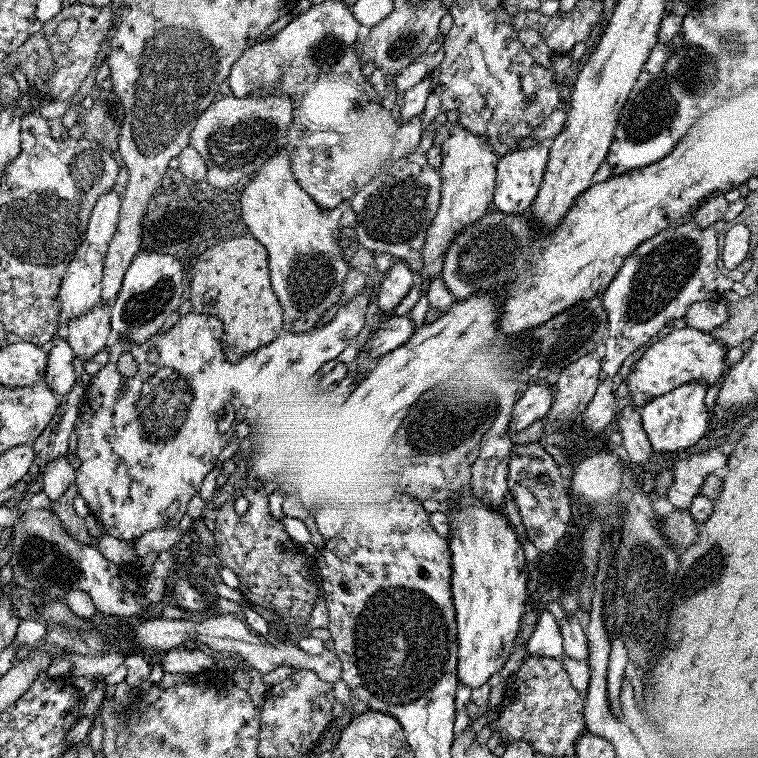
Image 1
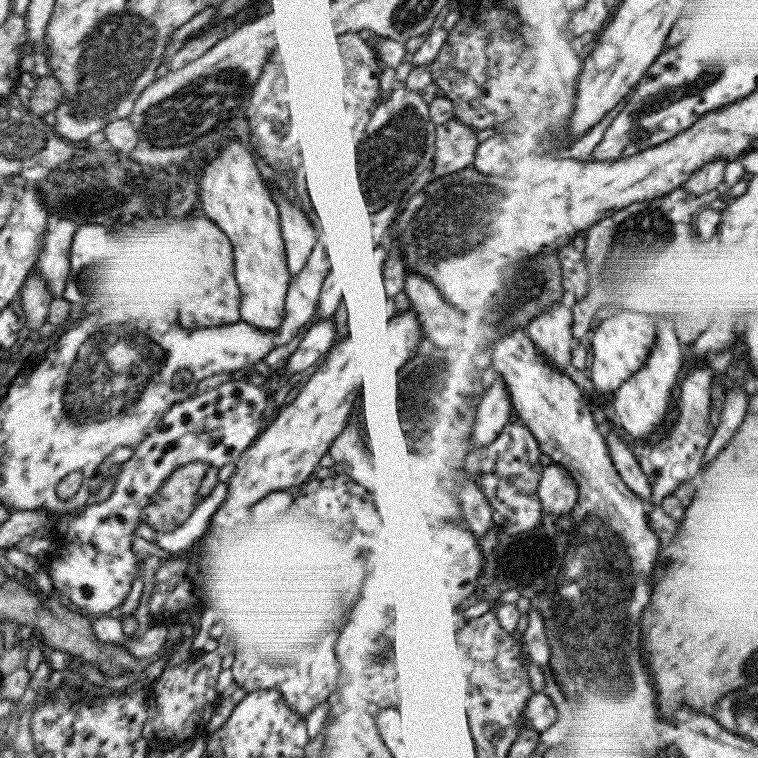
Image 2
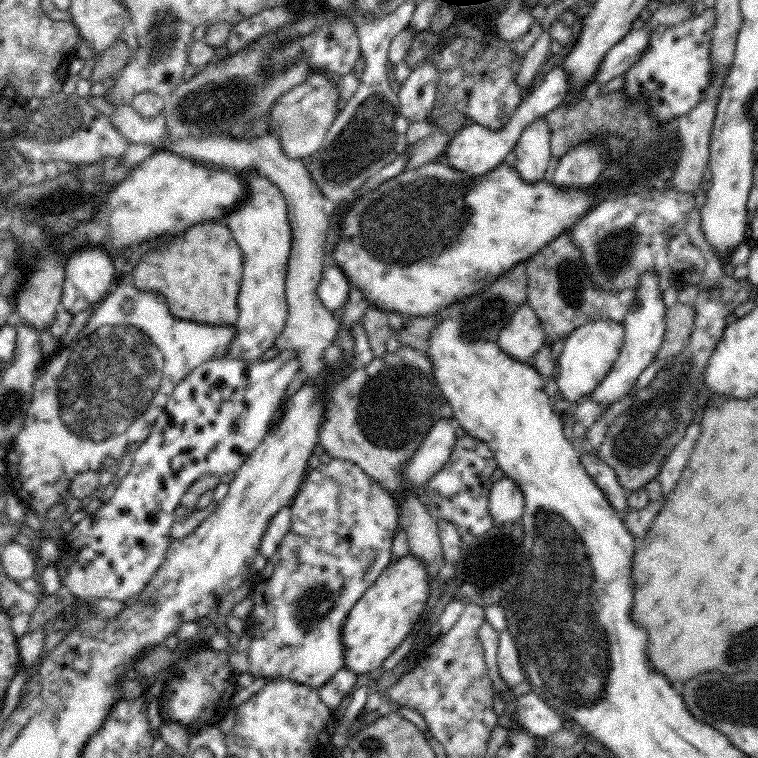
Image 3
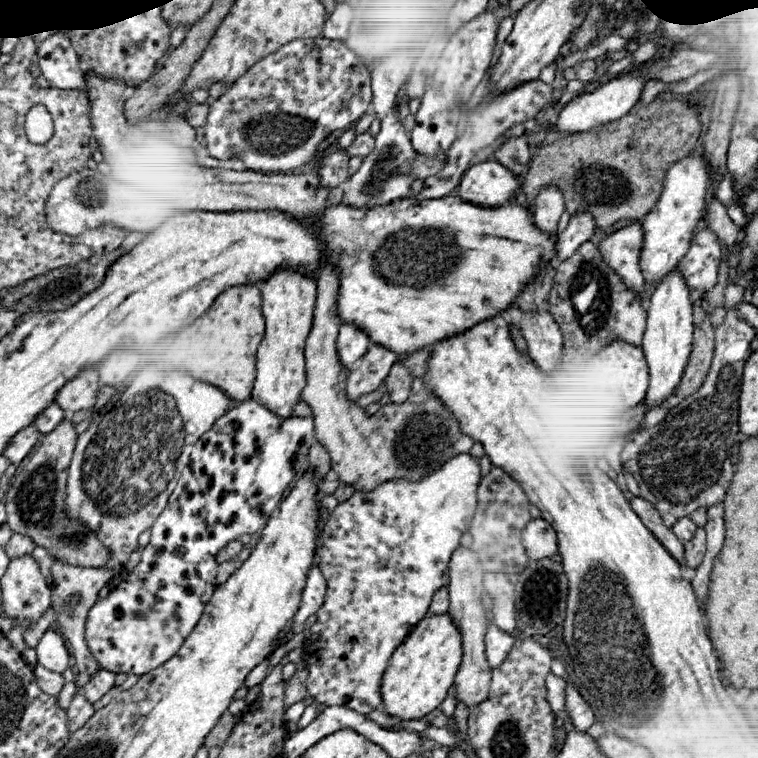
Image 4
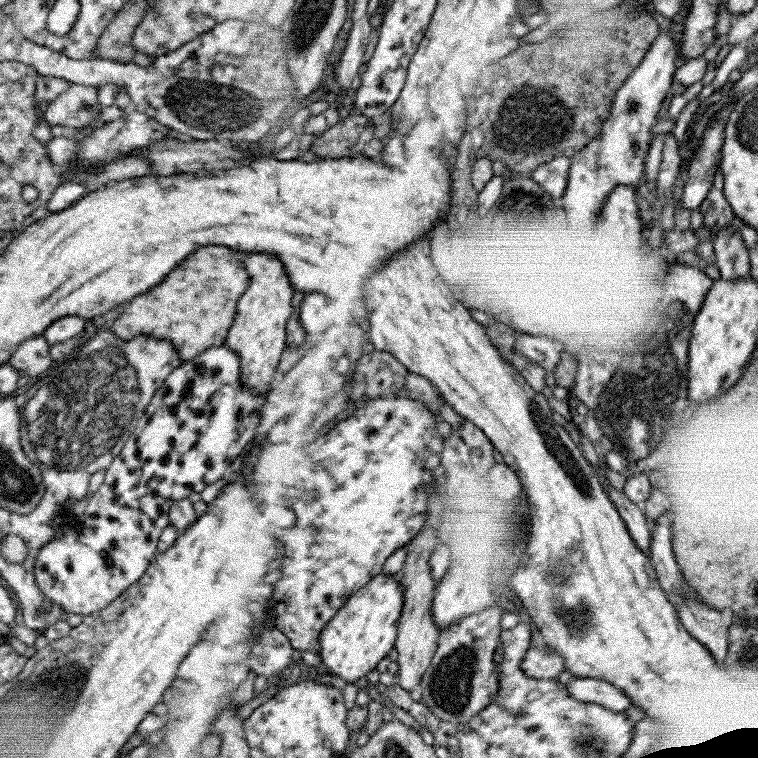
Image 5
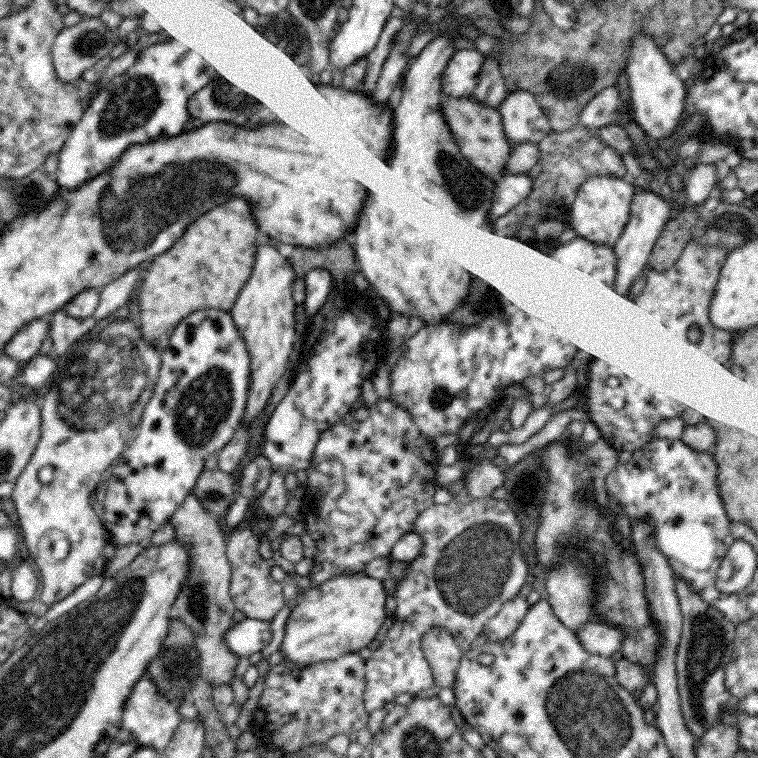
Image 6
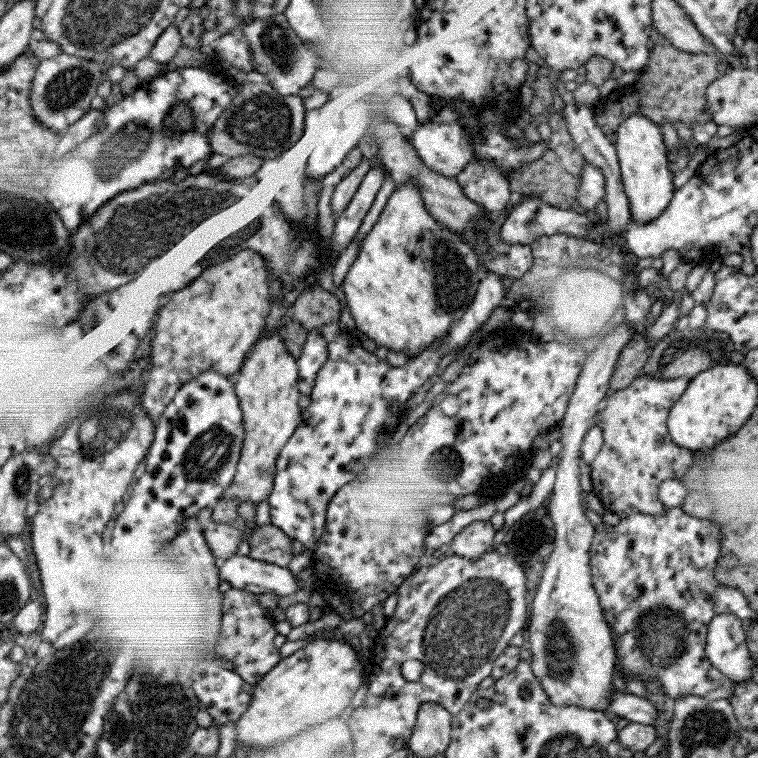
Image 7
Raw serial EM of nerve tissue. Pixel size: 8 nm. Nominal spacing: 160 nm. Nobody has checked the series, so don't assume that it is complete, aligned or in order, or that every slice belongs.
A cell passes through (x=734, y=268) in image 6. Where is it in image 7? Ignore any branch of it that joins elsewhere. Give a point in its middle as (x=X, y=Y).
(x=718, y=399)

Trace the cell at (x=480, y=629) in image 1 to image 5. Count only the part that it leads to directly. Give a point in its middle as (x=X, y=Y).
(x=352, y=645)

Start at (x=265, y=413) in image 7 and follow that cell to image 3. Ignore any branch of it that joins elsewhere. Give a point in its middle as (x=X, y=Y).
(x=260, y=224)

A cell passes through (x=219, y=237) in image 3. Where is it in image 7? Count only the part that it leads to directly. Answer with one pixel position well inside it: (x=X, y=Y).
(x=209, y=327)

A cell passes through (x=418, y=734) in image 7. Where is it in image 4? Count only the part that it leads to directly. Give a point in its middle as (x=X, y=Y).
(x=471, y=686)

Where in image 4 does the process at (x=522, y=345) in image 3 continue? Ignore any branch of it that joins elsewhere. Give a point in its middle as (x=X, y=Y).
(x=544, y=338)

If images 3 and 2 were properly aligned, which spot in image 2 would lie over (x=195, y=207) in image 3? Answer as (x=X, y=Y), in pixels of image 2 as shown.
(x=190, y=218)

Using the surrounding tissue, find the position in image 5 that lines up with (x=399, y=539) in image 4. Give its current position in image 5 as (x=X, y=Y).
(x=365, y=481)

